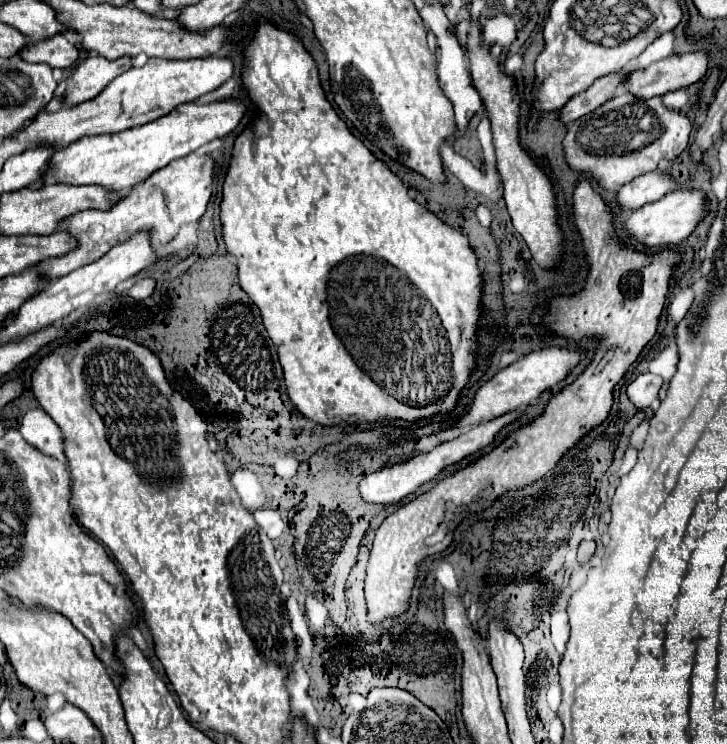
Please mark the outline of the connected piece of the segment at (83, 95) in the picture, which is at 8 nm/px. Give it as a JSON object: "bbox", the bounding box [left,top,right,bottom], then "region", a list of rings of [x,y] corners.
{"bbox":[63,56,131,104],"region":[[[89,56],[77,66],[75,74],[67,80],[63,104],[81,104],[83,100],[99,96],[99,92],[103,92],[103,88],[127,68],[131,68],[131,58],[127,56],[113,62],[101,56]]]}

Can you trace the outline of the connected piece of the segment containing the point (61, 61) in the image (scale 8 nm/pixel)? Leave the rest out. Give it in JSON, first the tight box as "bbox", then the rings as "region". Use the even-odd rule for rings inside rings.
{"bbox":[19,34,79,70],"region":[[[57,34],[47,40],[33,42],[29,48],[23,48],[19,56],[27,62],[41,62],[49,64],[51,68],[65,70],[75,66],[75,62],[79,60],[79,50],[65,34]]]}

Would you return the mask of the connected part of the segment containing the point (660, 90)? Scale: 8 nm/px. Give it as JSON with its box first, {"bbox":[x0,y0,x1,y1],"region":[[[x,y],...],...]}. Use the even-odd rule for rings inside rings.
{"bbox":[625,52,707,96],"region":[[[687,52],[675,54],[661,62],[651,64],[645,70],[631,72],[627,78],[625,90],[635,96],[663,96],[667,92],[687,88],[697,84],[707,72],[707,54],[705,52]]]}

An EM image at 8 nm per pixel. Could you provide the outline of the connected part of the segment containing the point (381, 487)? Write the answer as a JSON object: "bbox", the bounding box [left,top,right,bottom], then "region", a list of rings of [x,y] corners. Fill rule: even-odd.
{"bbox":[361,410,523,504],"region":[[[515,410],[515,412],[509,412],[509,414],[503,414],[495,420],[489,420],[489,422],[483,422],[479,426],[473,426],[471,430],[463,432],[461,436],[449,440],[449,442],[443,442],[439,444],[437,448],[433,448],[433,452],[427,452],[427,454],[419,454],[415,458],[411,458],[409,462],[403,462],[403,464],[395,464],[395,466],[387,466],[379,472],[373,472],[373,474],[367,474],[363,476],[361,480],[361,496],[363,500],[367,502],[377,502],[377,504],[395,504],[395,502],[401,502],[405,496],[413,494],[419,486],[423,486],[425,482],[431,482],[437,474],[441,474],[447,466],[451,464],[459,464],[463,462],[465,458],[473,456],[475,452],[487,448],[495,438],[497,434],[507,428],[509,424],[513,424],[515,420],[519,420],[523,416],[523,410]]]}

